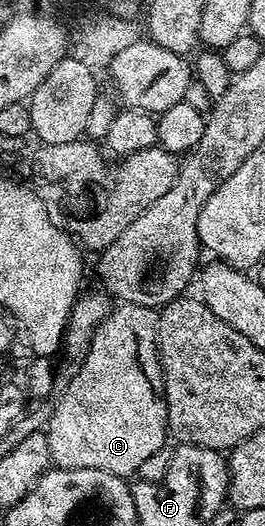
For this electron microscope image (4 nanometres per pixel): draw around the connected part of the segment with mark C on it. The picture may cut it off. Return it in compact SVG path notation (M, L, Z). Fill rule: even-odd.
M121 302L95 330L96 343L88 364L61 401L56 420L49 420L47 425L51 461L56 467L107 470L129 478L164 446L169 436L169 423L161 354L157 351L157 317L152 307Z

